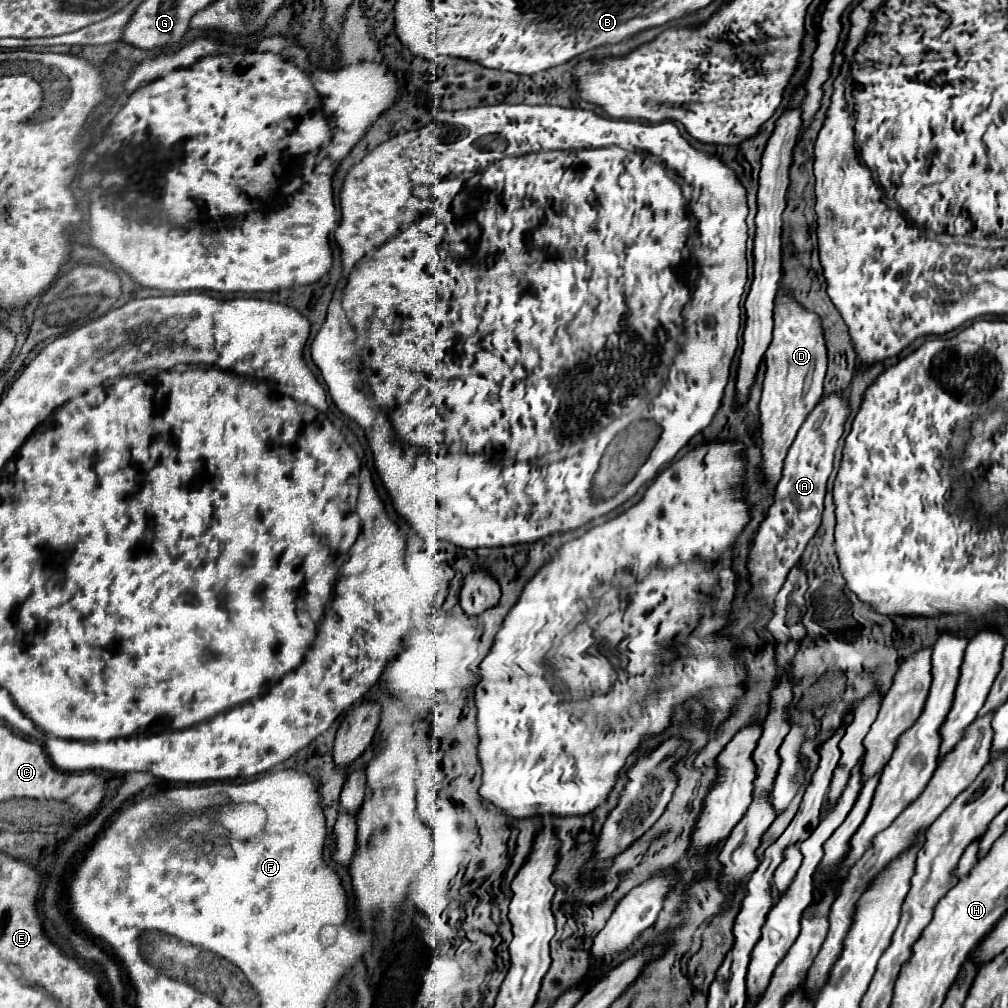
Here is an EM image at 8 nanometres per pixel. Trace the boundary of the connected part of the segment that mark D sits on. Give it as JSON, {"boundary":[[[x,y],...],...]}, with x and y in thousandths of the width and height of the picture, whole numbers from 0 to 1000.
{"boundary":[[[773,290],[769,296],[767,317],[767,337],[759,351],[761,369],[753,399],[753,429],[757,437],[755,470],[765,484],[769,484],[775,474],[777,456],[795,425],[795,419],[799,419],[803,407],[807,407],[811,397],[816,393],[816,375],[820,369],[820,345],[811,312],[799,308],[787,294]]]}

